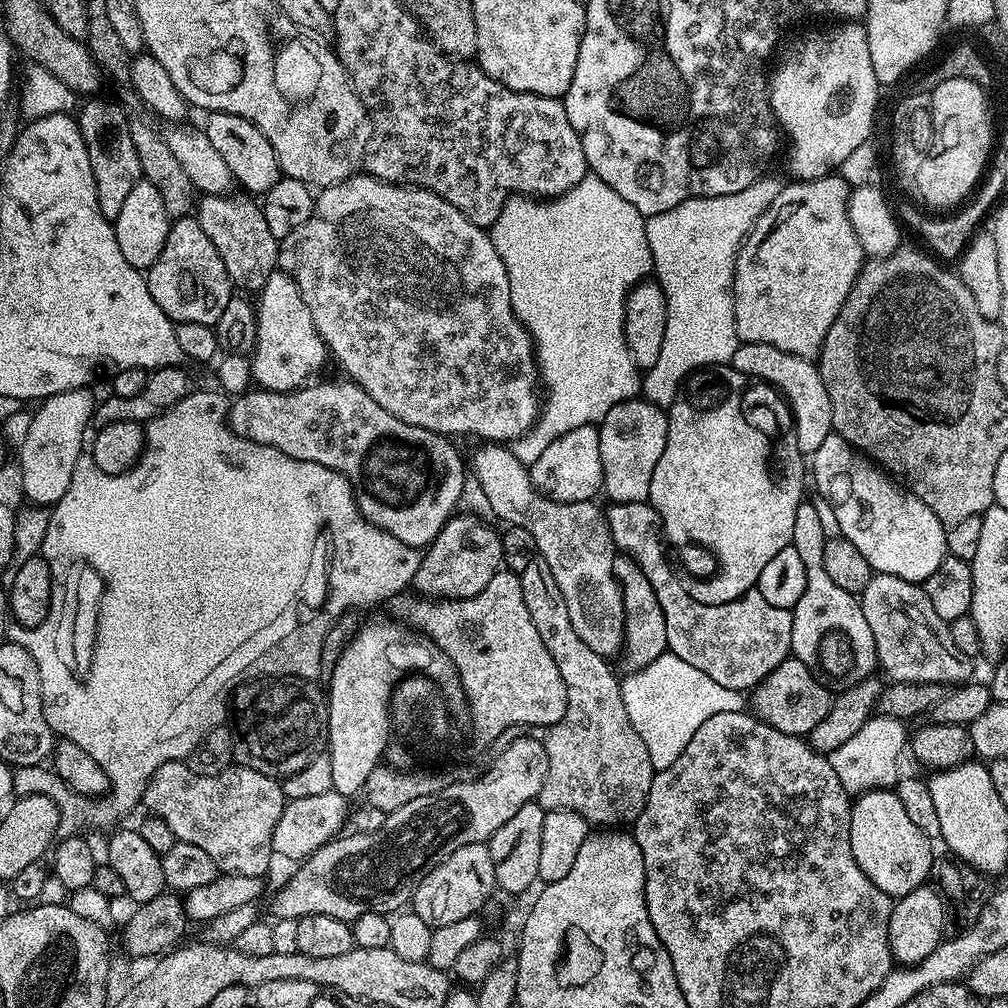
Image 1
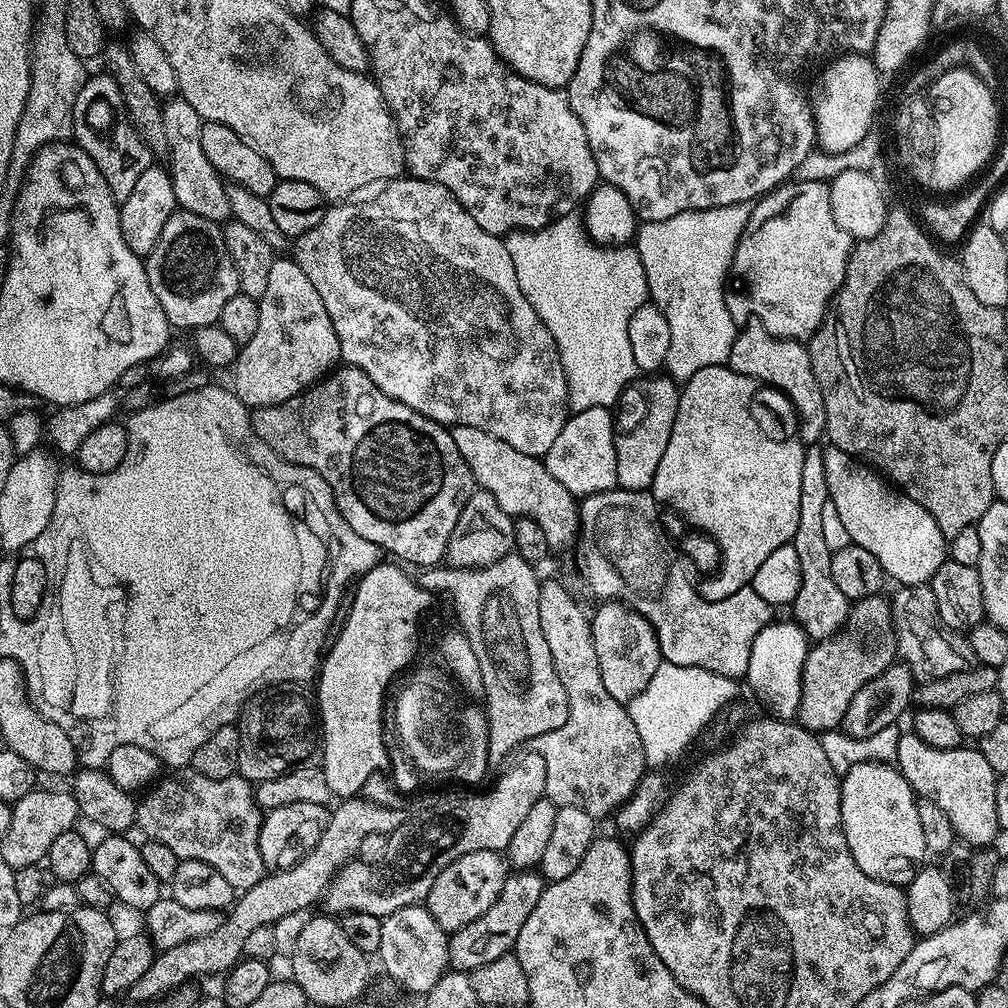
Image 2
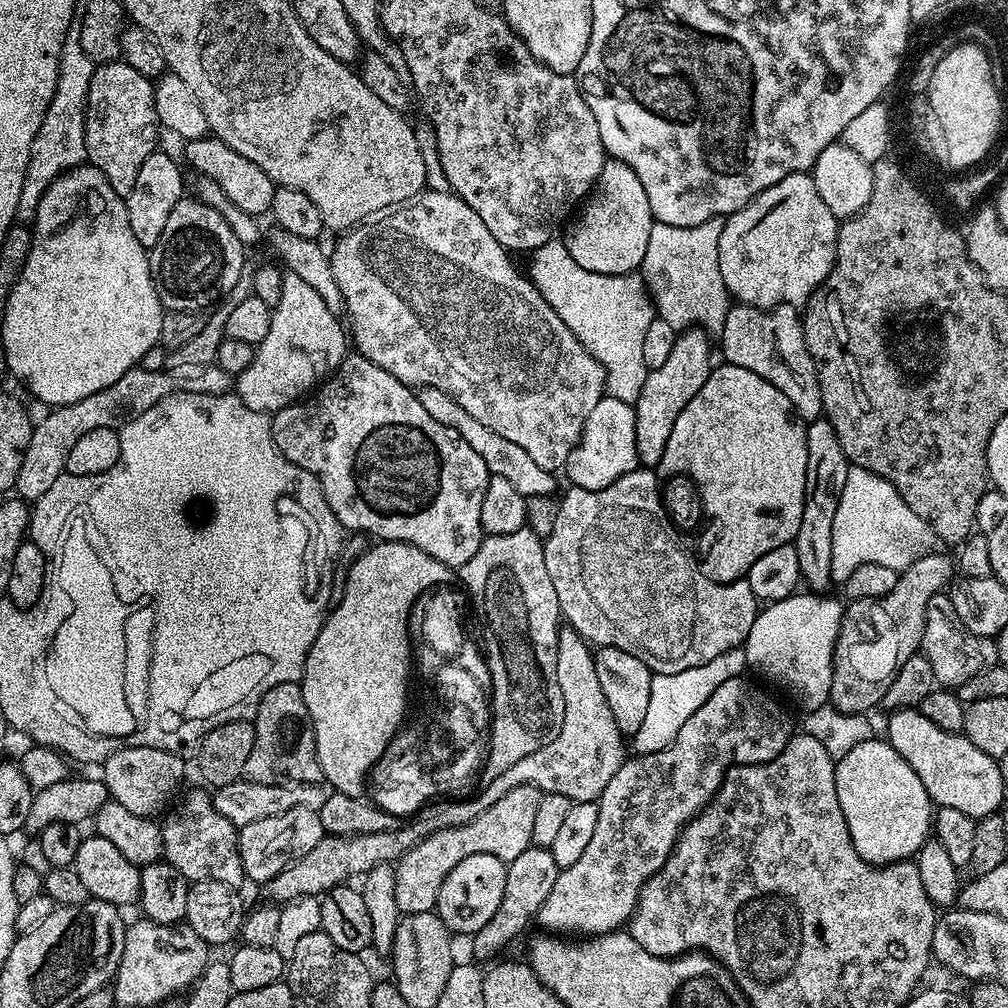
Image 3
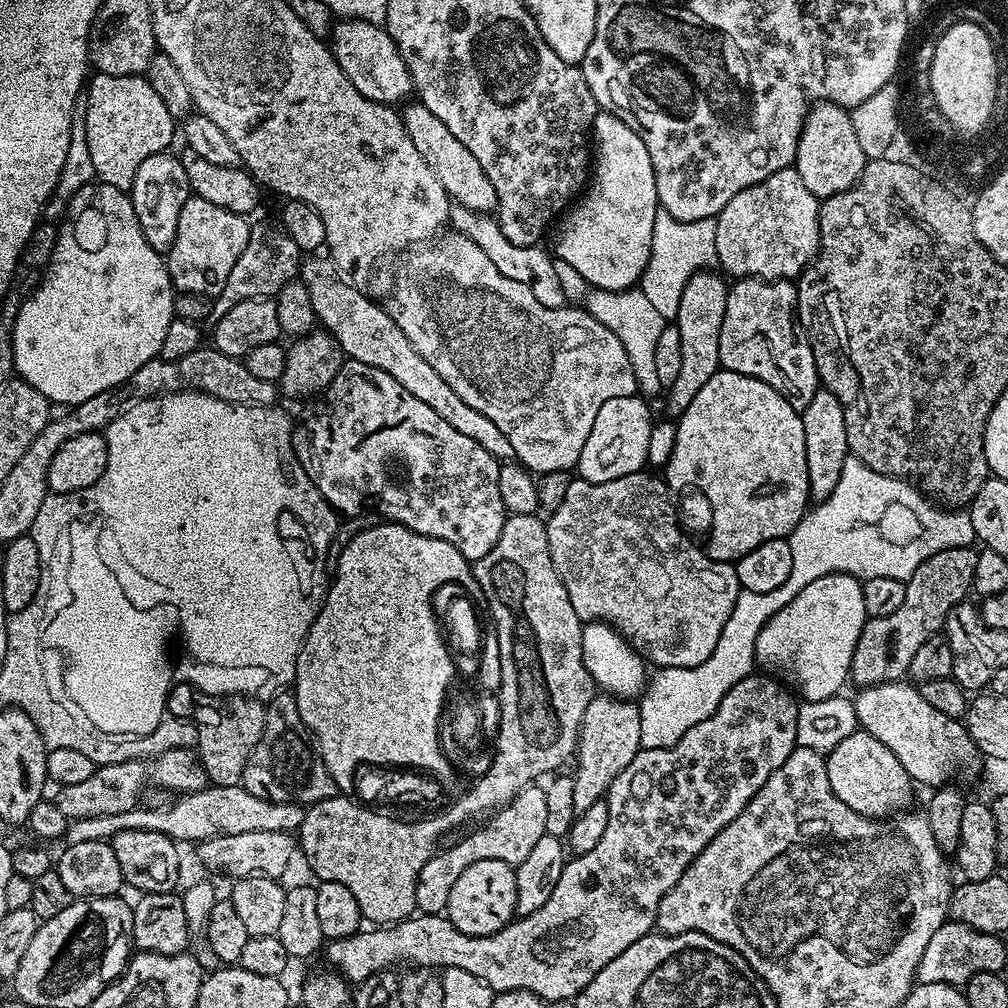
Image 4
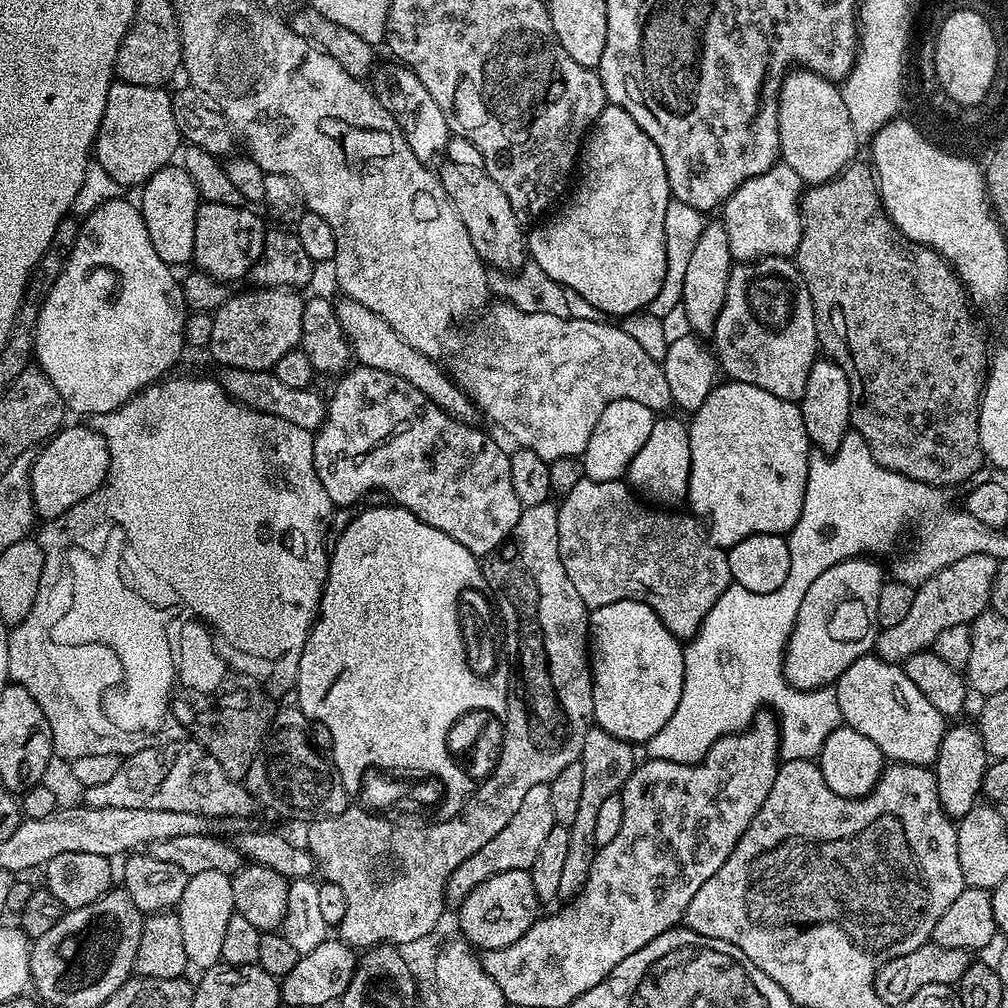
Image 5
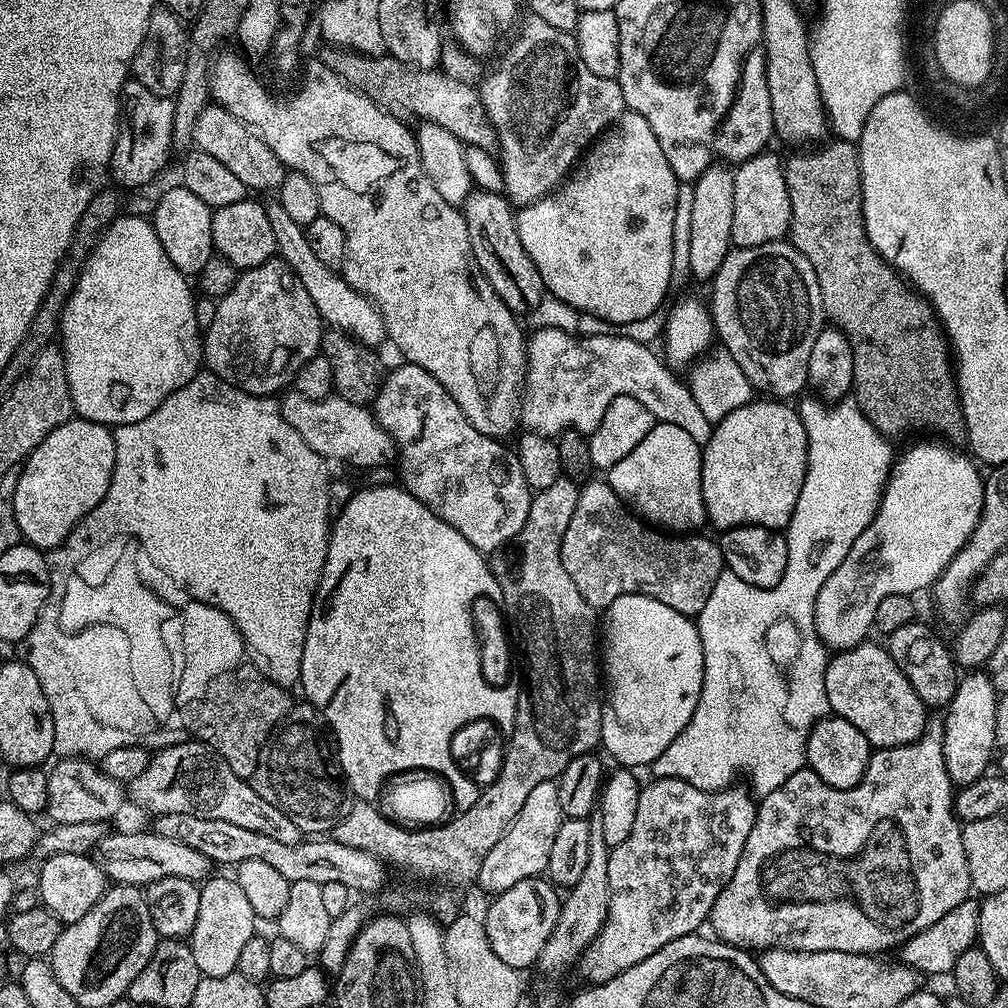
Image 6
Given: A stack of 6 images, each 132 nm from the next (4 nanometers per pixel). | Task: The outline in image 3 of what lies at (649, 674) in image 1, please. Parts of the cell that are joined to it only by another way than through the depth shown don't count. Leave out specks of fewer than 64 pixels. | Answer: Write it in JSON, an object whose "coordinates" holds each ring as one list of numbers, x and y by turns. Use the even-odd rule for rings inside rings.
{"coordinates":[[743,647,732,648,726,654,706,662,702,666,694,666,690,670,682,670,678,674,656,674,652,677,650,686,650,702,646,709,646,718,642,726,638,726,636,735,631,737,630,744,636,747,639,755,645,756,651,752,662,750,686,726,686,718,722,686,730,678,741,675,745,671,746,661]]}

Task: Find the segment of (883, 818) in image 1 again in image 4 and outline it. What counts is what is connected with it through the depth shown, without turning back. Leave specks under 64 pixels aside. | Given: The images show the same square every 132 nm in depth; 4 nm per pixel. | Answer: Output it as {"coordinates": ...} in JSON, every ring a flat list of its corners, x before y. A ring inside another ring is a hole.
{"coordinates":[[857,730,850,734,850,738,842,738,842,742,827,753,826,759,830,790,842,798,850,810,858,810,858,814,863,816,890,818,894,812,900,814,909,807,907,804,912,800,914,781,906,774,902,762,898,762,898,758,894,758,894,754,890,754,890,750,870,733]]}

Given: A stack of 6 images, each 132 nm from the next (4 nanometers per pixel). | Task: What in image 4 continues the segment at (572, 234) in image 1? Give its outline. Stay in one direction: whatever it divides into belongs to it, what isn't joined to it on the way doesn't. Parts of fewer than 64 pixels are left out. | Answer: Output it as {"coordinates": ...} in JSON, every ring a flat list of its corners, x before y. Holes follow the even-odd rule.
{"coordinates":[[636,286,628,288,625,292,592,288,589,293,586,311,598,322,602,322,602,326,606,326,606,330,610,330,610,334,614,334,618,342,622,342,626,358,630,358,630,366,634,366,637,389,648,398,653,398,652,396,658,395,659,392,661,395,662,386,658,382,654,350,658,347,658,337,666,326,662,314,654,310,654,305,647,300,646,294,642,294]]}

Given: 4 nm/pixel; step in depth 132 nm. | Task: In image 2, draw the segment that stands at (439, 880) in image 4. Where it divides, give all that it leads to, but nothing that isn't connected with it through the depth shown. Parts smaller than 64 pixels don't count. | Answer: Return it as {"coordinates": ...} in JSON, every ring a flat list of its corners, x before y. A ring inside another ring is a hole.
{"coordinates":[[535,750,524,751,519,753,520,761,513,768,503,769,500,781,489,792,456,796,449,804,438,805,436,812,405,818,388,836,389,845,382,862,370,866,353,858,343,864,322,897,323,911,328,914,361,912,383,918,394,914,394,910,427,901,434,878,450,862,462,858,462,854,474,854,478,850,503,853,518,826,522,826,530,806,544,796,546,762]]}

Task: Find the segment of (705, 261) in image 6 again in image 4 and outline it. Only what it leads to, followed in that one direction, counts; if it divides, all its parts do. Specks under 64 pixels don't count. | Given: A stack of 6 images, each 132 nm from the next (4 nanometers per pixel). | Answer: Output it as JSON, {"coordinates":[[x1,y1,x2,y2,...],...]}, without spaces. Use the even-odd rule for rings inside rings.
{"coordinates":[[712,270,695,272,682,290,682,302,678,302,678,314,674,321,678,338,682,342,682,367,678,370,678,378,667,389,668,412,672,415,669,417,679,418,686,406,694,402,694,394,698,394,698,390,710,382,712,375,721,371,718,334,722,334,722,318,726,314,729,285,724,284,725,277,720,276,715,276]]}

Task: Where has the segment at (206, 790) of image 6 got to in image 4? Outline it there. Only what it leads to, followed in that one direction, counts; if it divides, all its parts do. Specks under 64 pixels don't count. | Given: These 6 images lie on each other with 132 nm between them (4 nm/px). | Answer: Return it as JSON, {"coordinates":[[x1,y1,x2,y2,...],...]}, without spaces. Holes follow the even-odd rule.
{"coordinates":[[191,747,166,750,160,756,148,759,130,760,117,764,96,766,90,778,81,783,66,785,55,793,54,799,58,810,68,816,69,821,82,818,102,818,114,814,126,814,141,803,140,795,152,788,169,788,172,794,200,792,209,787,210,781,202,766,199,755]]}

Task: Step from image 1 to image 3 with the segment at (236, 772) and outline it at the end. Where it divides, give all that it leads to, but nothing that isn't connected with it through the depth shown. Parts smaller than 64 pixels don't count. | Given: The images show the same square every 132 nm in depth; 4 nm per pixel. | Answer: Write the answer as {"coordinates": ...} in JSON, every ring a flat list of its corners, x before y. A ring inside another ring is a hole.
{"coordinates":[[192,791,162,822,163,859,174,866,189,882,223,882,231,888,241,889,246,882,241,864,237,827,218,814,211,793]]}

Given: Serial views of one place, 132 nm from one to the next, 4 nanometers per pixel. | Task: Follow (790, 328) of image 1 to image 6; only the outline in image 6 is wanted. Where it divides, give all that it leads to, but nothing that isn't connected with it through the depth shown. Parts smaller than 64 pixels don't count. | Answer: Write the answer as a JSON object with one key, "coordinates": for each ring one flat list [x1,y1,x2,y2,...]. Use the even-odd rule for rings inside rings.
{"coordinates":[[761,150,756,156,739,161,734,171,733,245,738,248,749,248,771,240,782,240,789,235,791,227,790,194,781,157,776,157,768,150]]}

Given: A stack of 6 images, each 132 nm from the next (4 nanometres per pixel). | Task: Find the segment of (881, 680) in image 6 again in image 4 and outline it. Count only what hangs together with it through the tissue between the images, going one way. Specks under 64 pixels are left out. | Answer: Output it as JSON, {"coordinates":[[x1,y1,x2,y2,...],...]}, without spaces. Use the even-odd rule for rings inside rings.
{"coordinates":[[891,680,889,684,869,684,861,687,857,696,854,696,854,703,856,705,856,723,863,731,870,733,874,738,878,738,878,742,882,742,882,746,886,746,890,750,890,754,894,754,894,758,898,758,898,762,902,762,902,766,906,770,908,777,914,781,917,785,929,784,929,789,935,790,942,785,945,785,947,780,955,771,958,772,972,772,977,771,978,765,981,763,981,753,976,751,976,743,968,737,968,730,964,727,960,720,950,718,946,714,942,714,939,710,934,710,934,706,928,705,926,698,922,698,919,687,915,683,907,682,904,684,900,680]]}

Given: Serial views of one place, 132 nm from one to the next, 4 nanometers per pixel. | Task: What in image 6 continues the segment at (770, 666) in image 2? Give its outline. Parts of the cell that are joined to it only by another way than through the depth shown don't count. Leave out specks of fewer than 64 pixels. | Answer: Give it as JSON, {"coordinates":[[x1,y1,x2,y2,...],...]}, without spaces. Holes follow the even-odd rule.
{"coordinates":[[936,443,940,444,916,444,895,461,879,512,858,534,850,554,842,558,842,566,818,590,812,605,812,625,829,649,865,643,868,631,874,628,878,602,890,594,916,594,924,584,924,568,939,573,970,538,982,514,984,498,978,496,984,496,984,476,967,455,947,448,952,447,947,443]]}

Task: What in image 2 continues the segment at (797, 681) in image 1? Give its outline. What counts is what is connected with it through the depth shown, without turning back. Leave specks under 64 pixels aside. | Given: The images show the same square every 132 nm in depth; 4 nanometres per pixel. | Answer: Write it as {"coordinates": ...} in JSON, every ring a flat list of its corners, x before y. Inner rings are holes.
{"coordinates":[[879,594,855,601,843,628,824,640,815,641,809,647,802,670,804,685,798,713,800,727,817,734,839,729,854,694,858,694,858,690,862,690,868,680,882,674,897,656,896,631,892,625,889,597]]}

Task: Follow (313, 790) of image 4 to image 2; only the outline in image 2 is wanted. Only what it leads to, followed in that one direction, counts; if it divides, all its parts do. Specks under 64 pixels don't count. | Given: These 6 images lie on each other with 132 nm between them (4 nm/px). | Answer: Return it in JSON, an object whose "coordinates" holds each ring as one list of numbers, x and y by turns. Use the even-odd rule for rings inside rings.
{"coordinates":[[287,682,288,684,272,684,269,688,261,687,253,691,244,703,238,721,240,730,240,766,239,775,251,782,269,780,287,772,289,768,303,765,312,755,317,755,322,744,322,725,318,715,316,697,308,692,303,683]]}

